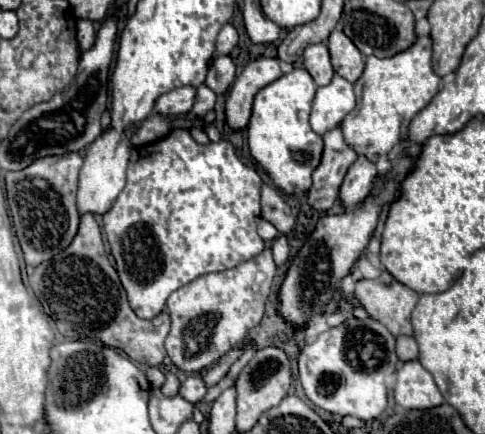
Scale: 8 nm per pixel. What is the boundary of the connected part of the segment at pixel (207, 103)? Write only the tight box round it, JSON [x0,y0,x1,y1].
[192,84,216,118]

